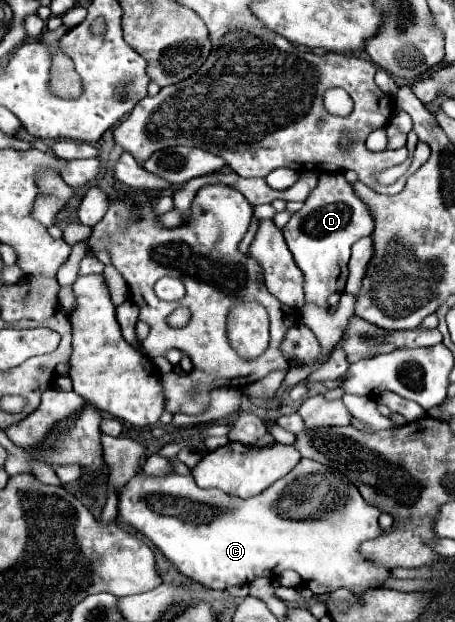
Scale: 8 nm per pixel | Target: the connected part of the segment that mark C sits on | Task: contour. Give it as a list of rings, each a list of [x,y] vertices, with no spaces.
[[[301,459],[291,473],[249,499],[229,497],[219,489],[201,489],[191,475],[177,473],[165,477],[147,477],[139,473],[121,489],[119,499],[119,517],[149,537],[183,575],[209,589],[245,585],[261,575],[279,577],[285,569],[291,569],[301,575],[317,597],[345,587],[361,599],[365,591],[379,589],[391,575],[391,569],[367,561],[359,551],[361,543],[381,537],[383,529],[377,523],[381,511],[365,503],[357,487],[345,475],[331,471],[313,459]]]

